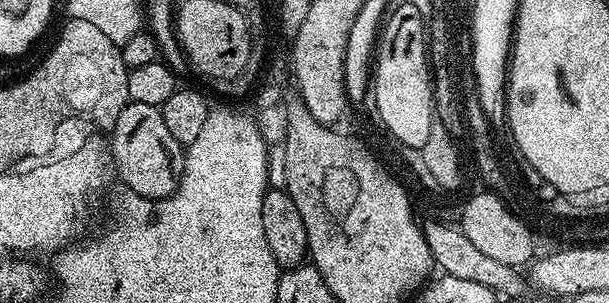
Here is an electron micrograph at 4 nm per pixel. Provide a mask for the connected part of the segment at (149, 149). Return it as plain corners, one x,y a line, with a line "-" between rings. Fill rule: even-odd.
129,101
127,109
122,111
122,115
119,119
114,123
114,127
110,130
110,137
112,137
112,157
110,153
110,161
116,164
116,169
120,172
120,177
124,180
123,188
128,191
134,191
138,195
142,195
146,199
150,199
151,201
160,201
163,197
168,197
172,192
176,190
178,187
178,183
180,182
179,176
180,172
184,170
184,155
185,150
180,146
179,143
174,139
174,135
170,135
169,129
166,127
166,119
162,119
160,117
160,109
153,107
150,103
134,103
133,101

